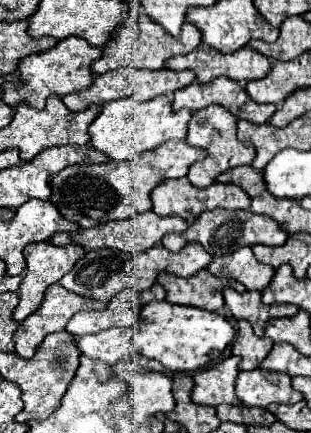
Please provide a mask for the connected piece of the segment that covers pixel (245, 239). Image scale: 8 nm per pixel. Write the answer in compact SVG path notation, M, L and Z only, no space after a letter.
M214 208L214 210L206 210L202 212L194 224L188 226L188 230L180 232L180 234L166 234L162 238L162 244L170 250L170 252L178 252L182 250L182 246L186 246L188 242L200 242L206 250L210 250L210 254L214 256L222 256L222 254L230 254L240 246L254 246L254 244L266 244L266 246L280 246L282 242L286 242L288 234L282 230L282 226L264 214L254 214L252 210L224 210L224 208Z

